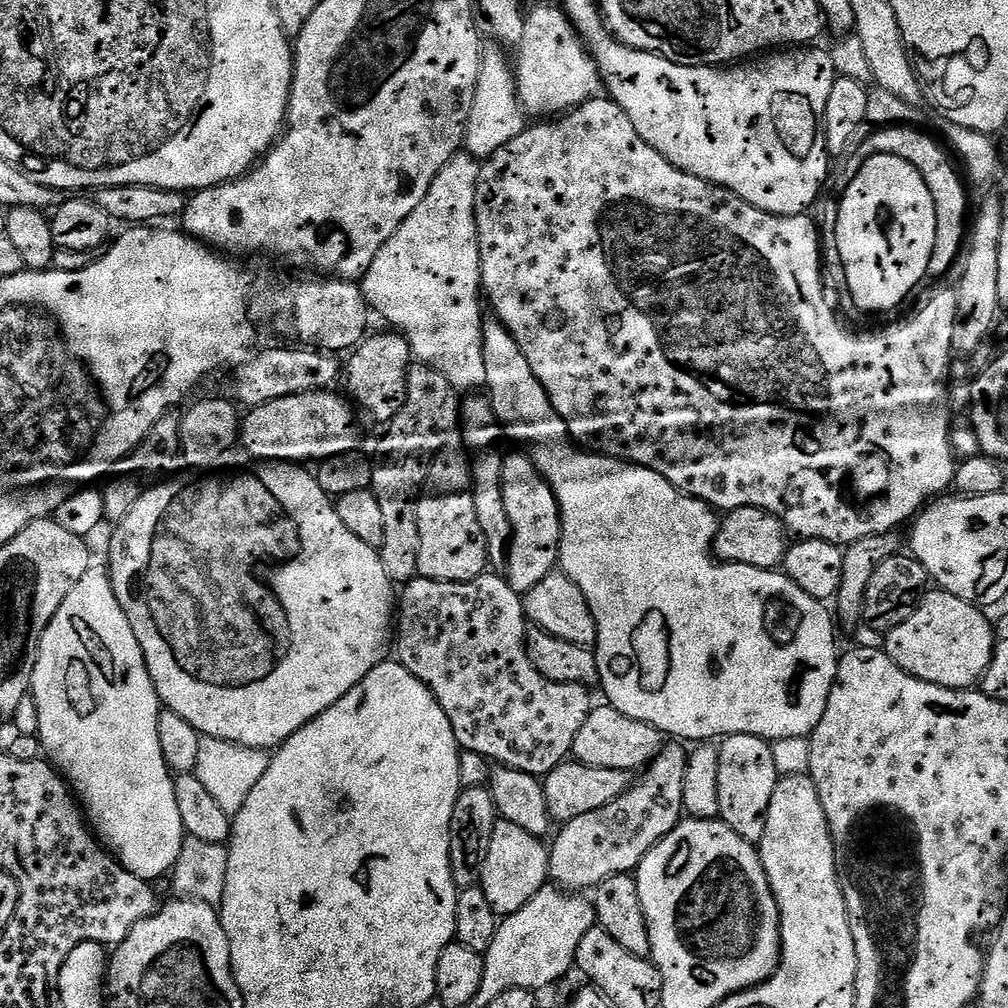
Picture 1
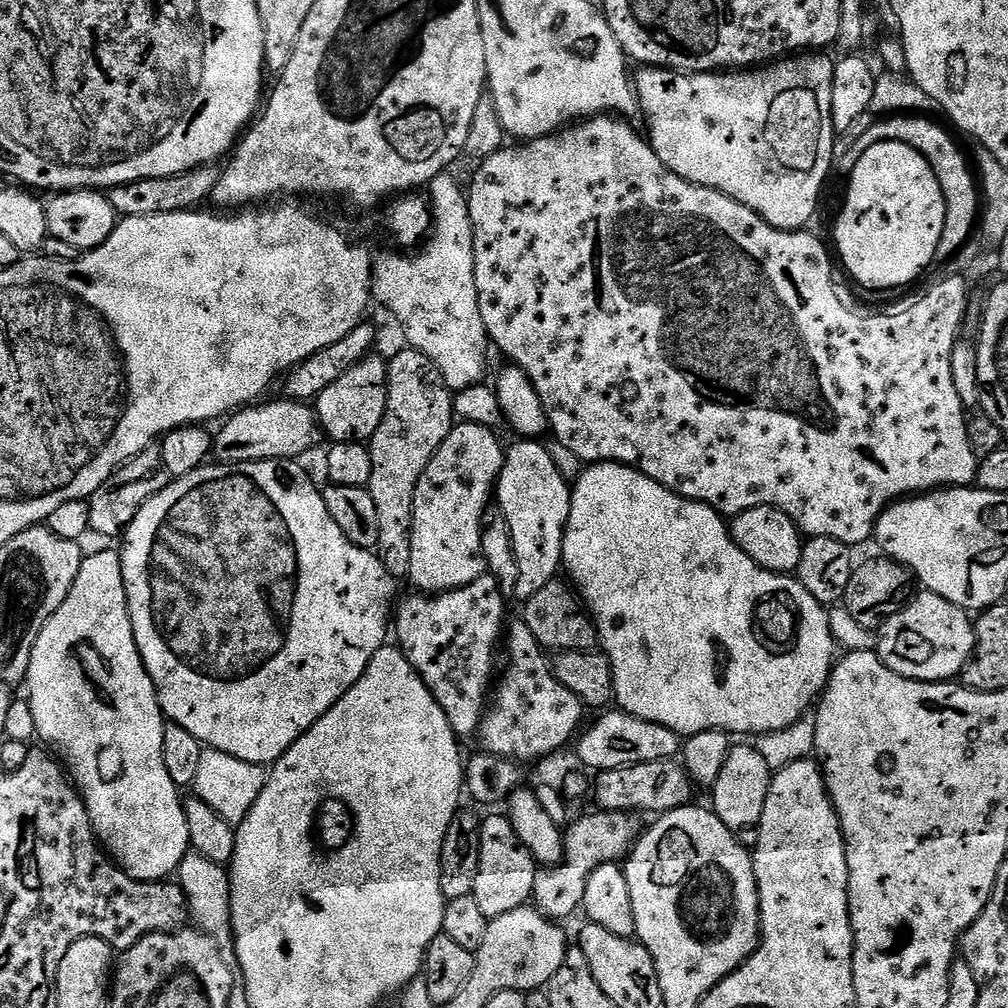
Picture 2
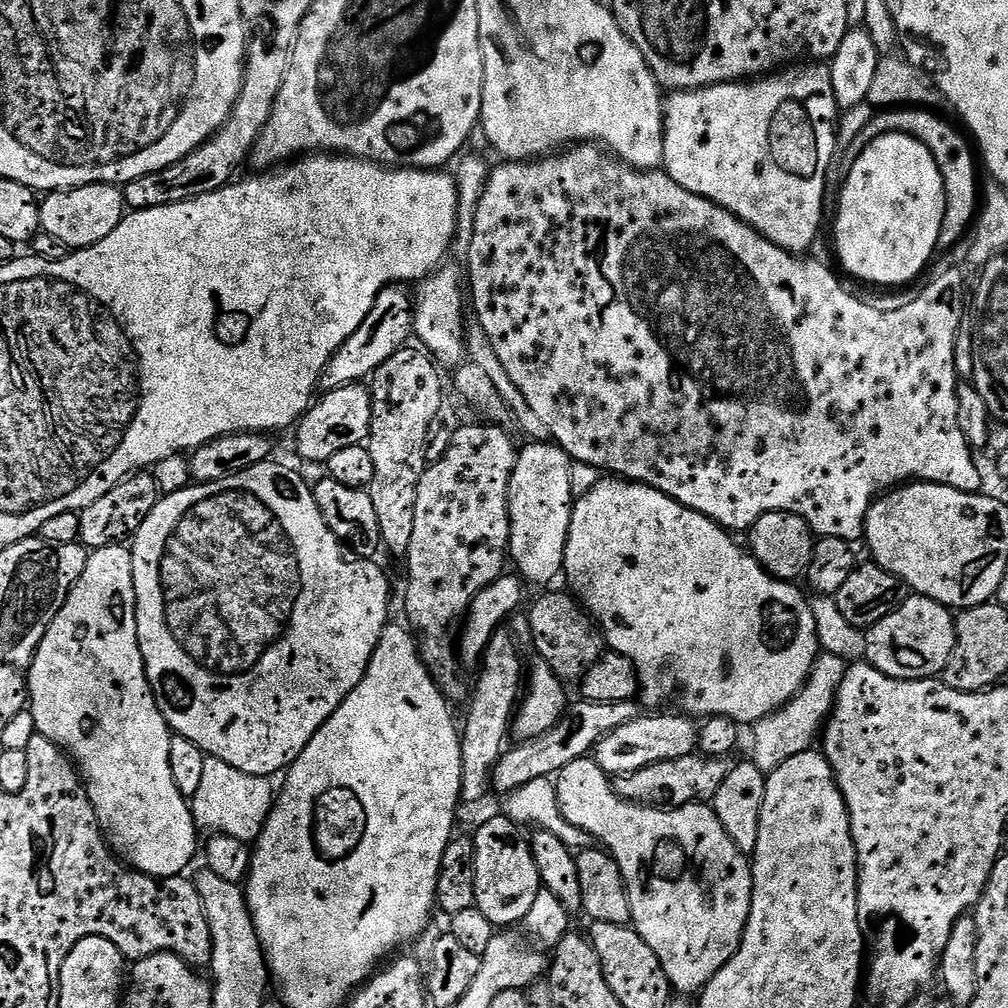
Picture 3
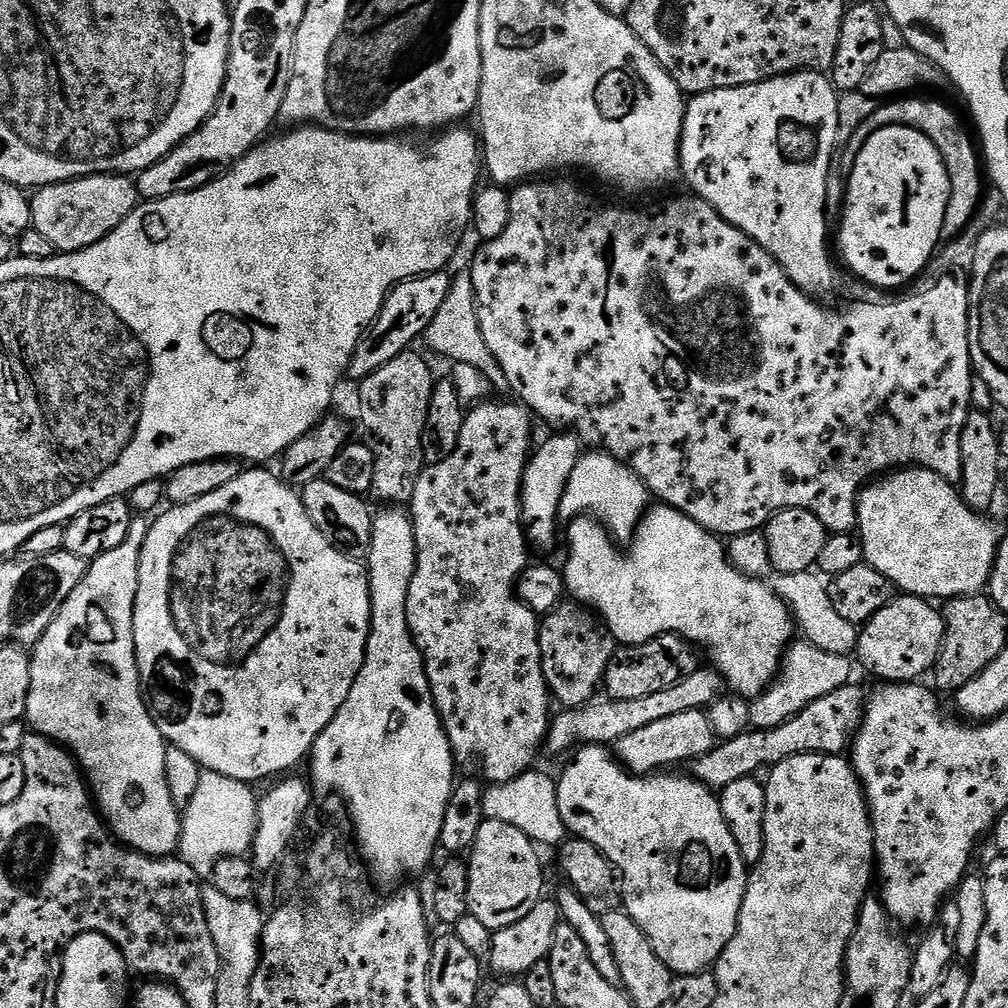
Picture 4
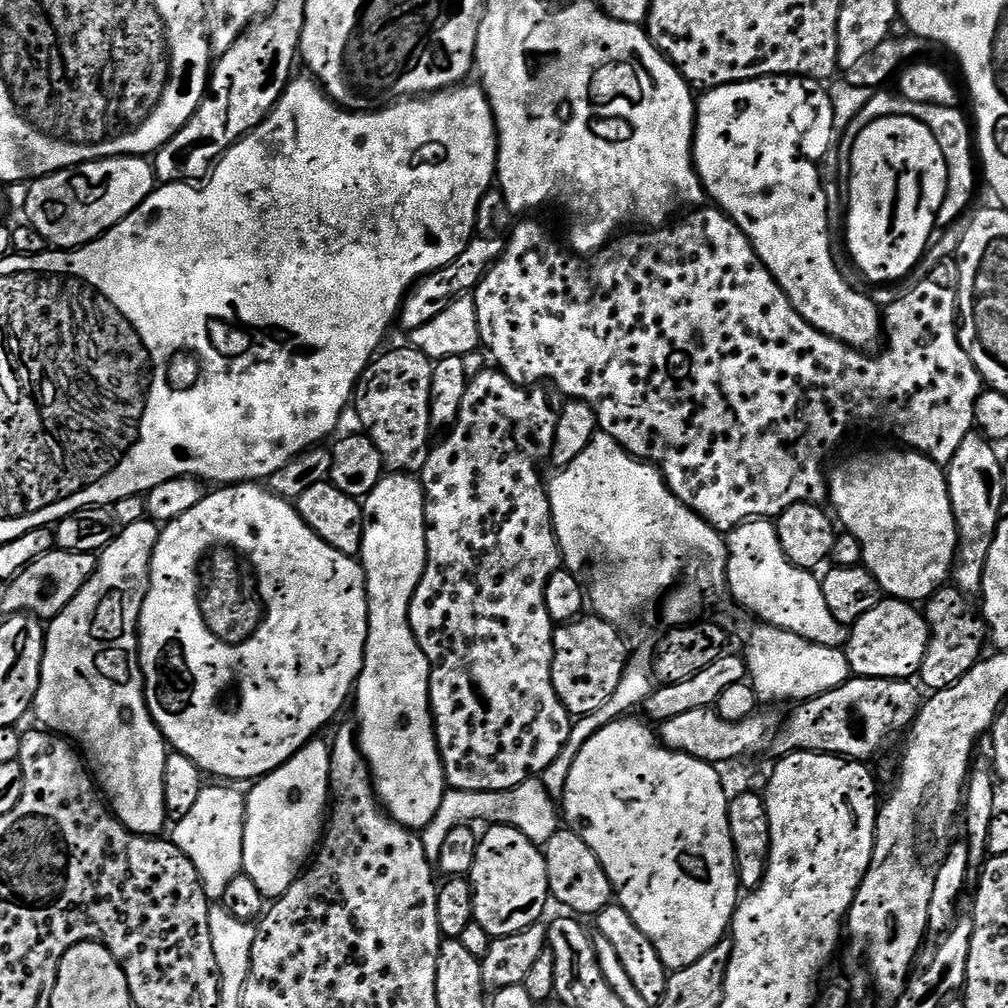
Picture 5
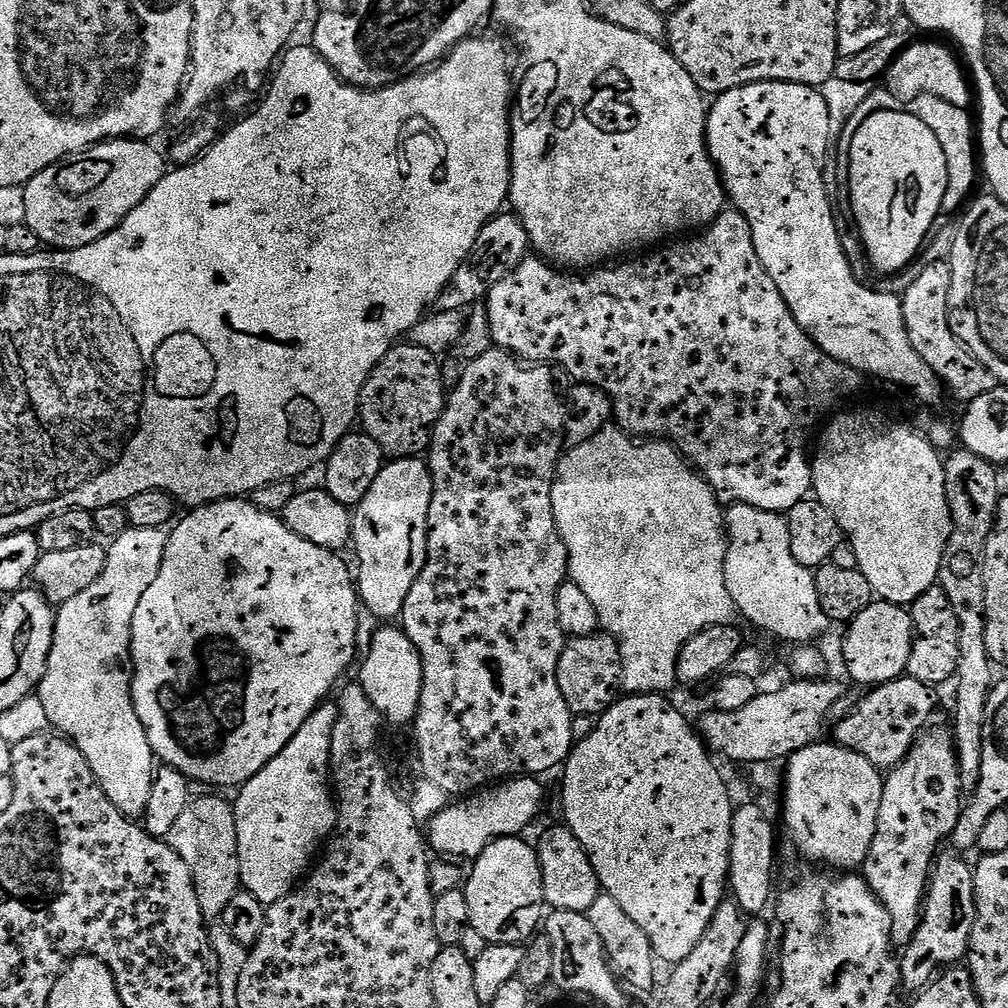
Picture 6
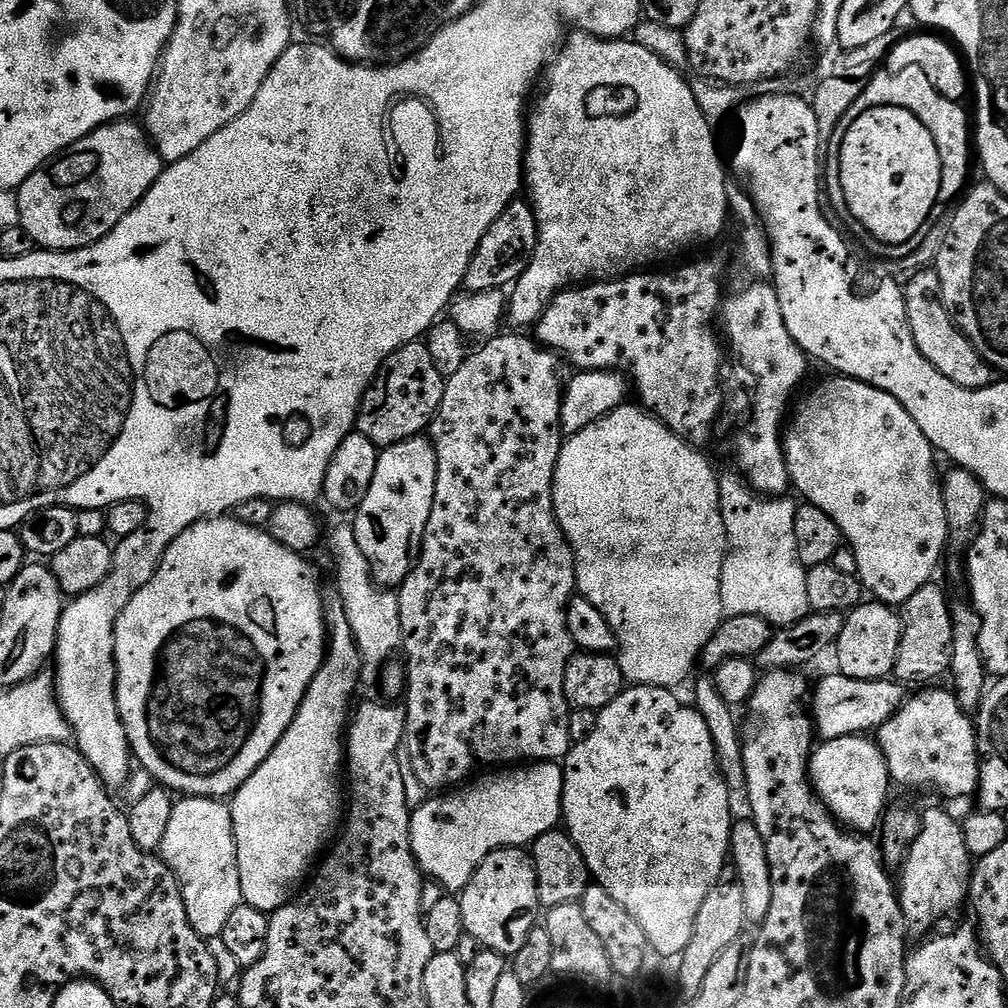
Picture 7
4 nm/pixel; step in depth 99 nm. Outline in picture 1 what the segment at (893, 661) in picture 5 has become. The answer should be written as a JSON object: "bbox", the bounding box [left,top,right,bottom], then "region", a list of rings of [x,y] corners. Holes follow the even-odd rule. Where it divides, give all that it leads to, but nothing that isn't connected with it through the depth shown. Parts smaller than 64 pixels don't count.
{"bbox":[883,591,996,689],"region":[[[929,591],[906,622],[887,633],[883,649],[910,676],[943,688],[971,689],[983,680],[996,645],[993,621],[980,612],[977,605],[959,600],[954,594]]]}

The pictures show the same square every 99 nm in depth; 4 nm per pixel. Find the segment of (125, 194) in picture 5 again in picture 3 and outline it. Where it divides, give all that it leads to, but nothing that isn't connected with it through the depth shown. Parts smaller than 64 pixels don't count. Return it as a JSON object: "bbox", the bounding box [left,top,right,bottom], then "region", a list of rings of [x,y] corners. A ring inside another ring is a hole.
{"bbox":[40,184,125,250],"region":[[[91,184],[81,188],[66,188],[63,192],[49,192],[40,204],[40,226],[43,235],[53,236],[58,243],[65,244],[68,250],[89,248],[102,242],[102,238],[113,232],[124,220],[125,215],[124,194],[115,184]]]}

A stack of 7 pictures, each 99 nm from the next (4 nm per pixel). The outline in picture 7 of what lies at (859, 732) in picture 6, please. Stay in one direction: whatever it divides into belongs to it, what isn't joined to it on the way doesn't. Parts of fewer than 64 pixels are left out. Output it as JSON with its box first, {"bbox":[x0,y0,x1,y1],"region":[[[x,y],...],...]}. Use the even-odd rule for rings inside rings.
{"bbox":[874,686,980,800],"region":[[[928,686],[923,690],[917,691],[920,692],[917,696],[909,695],[905,699],[904,705],[882,727],[876,729],[874,739],[879,744],[882,754],[886,758],[888,774],[893,785],[905,784],[908,788],[933,788],[934,791],[941,792],[944,796],[953,796],[956,800],[962,799],[963,796],[975,797],[980,786],[980,755],[978,754],[978,746],[976,745],[976,725],[973,717],[962,710],[962,706],[956,701],[955,695],[947,687],[945,687],[946,689],[936,687],[940,686]]]}

